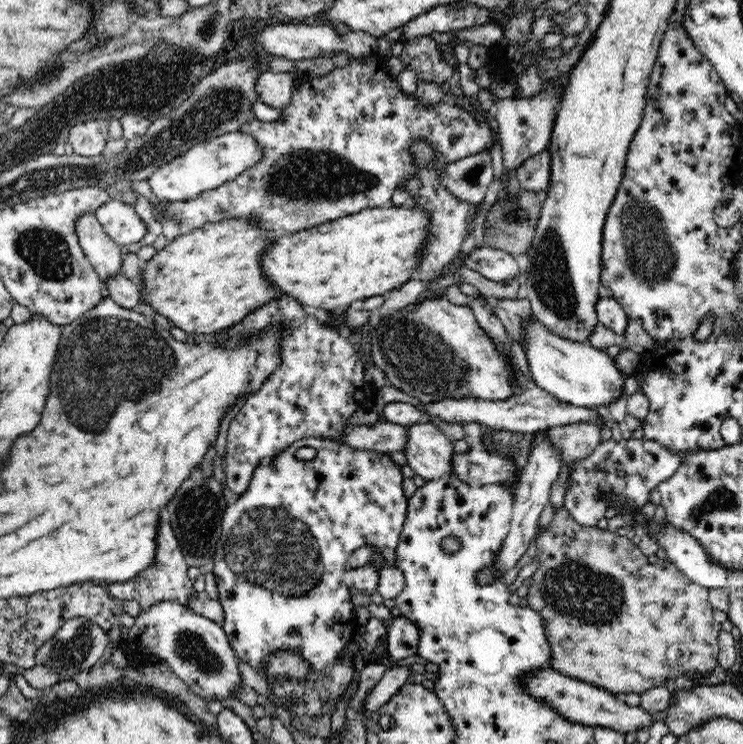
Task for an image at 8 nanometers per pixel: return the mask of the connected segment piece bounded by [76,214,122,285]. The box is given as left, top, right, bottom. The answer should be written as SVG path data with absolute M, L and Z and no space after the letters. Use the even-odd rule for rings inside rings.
M82 214L78 218L76 234L86 258L92 263L104 285L109 278L120 273L120 245L106 234L95 214Z

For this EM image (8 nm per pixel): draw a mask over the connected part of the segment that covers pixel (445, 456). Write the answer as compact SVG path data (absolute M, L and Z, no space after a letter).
M423 421L405 426L407 445L403 450L407 465L426 481L450 475L453 442L433 423Z

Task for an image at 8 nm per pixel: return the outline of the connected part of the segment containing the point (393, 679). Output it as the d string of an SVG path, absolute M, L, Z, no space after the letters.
M408 667L389 668L383 677L378 681L375 688L367 695L367 702L364 703L364 709L368 716L384 706L397 692L404 686L408 676L410 676Z

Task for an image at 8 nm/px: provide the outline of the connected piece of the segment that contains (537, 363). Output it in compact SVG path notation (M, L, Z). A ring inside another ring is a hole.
M532 317L523 326L521 346L526 353L529 370L536 386L553 394L562 402L574 406L609 406L612 399L623 398L624 375L616 363L602 349L596 349L590 343L581 343L562 338L549 331L537 317Z

